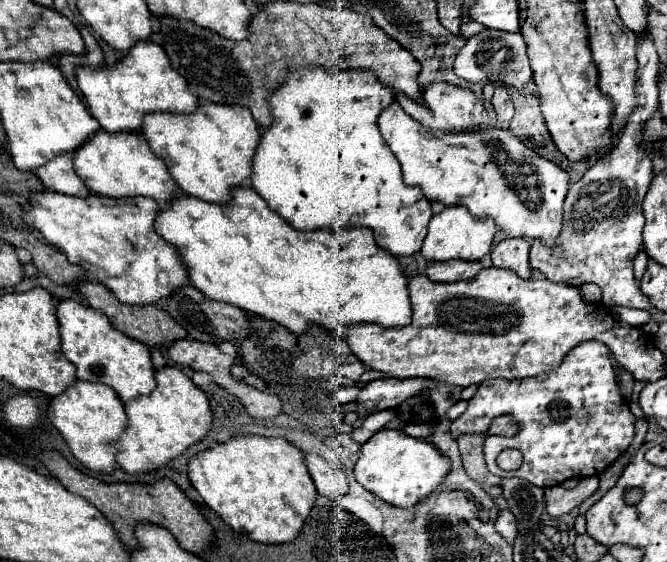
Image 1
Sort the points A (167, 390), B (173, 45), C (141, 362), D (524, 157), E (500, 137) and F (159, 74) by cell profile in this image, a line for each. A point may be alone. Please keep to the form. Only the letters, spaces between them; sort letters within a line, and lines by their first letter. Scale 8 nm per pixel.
A
B
C
D E
F

